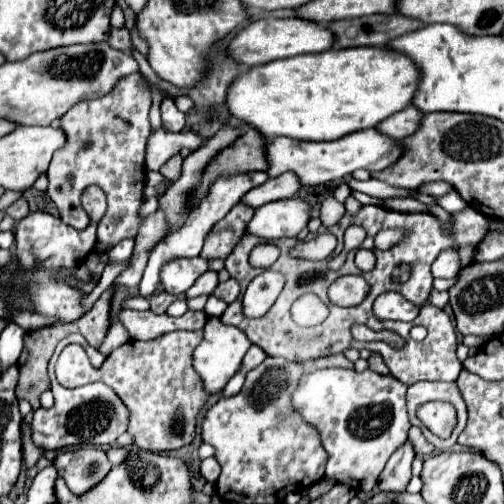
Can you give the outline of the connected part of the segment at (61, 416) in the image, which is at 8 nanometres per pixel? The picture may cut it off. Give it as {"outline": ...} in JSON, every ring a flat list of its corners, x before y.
{"outline":[[55,378,53,382,53,408,39,408,33,412,31,422,31,438,33,444,41,450,61,450,67,446,79,444,111,444,117,436,121,436,127,428,127,408,121,404,121,398,105,384,91,382,79,388,63,388]]}

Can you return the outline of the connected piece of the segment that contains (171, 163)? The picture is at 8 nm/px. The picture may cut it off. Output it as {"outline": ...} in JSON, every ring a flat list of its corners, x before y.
{"outline":[[177,154,177,156,173,156,171,160,168,160,160,169,161,174,167,178,167,180,171,180,171,182,175,182,175,178,179,178,181,176,181,164,183,164,183,158]]}

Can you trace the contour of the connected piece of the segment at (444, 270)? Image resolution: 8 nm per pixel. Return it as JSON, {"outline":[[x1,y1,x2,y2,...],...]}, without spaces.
{"outline":[[457,248,443,250,433,262,433,278,455,278,459,270,461,270,461,260]]}

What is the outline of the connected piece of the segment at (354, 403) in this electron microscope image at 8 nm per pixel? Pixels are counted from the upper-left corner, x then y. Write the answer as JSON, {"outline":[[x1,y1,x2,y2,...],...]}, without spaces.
{"outline":[[323,368,299,380,291,394,291,406,307,424,317,428,323,448,329,454,327,478,365,492,377,486,389,456,405,444,411,428,405,392,407,384,399,382,395,376,381,376,371,370,359,374,345,368]]}

